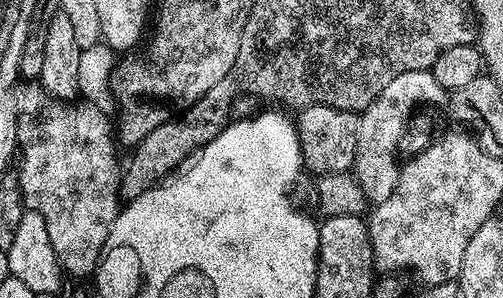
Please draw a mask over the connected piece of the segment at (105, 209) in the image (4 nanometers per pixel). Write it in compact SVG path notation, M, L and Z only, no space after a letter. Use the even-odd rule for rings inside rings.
M56 101L51 104L49 111L36 111L33 115L19 116L16 125L16 142L18 144L18 170L20 173L20 188L22 189L22 197L27 210L42 213L42 219L46 221L46 233L50 233L50 245L54 245L54 253L60 262L61 272L65 276L77 275L80 281L91 276L95 272L96 267L100 263L100 255L104 252L106 245L106 237L110 233L110 229L114 225L117 215L120 214L122 200L120 198L120 176L122 174L121 160L116 160L117 144L114 140L114 127L110 122L109 116L105 112L91 105L83 105L84 107L72 107L76 105L65 105L63 102Z

